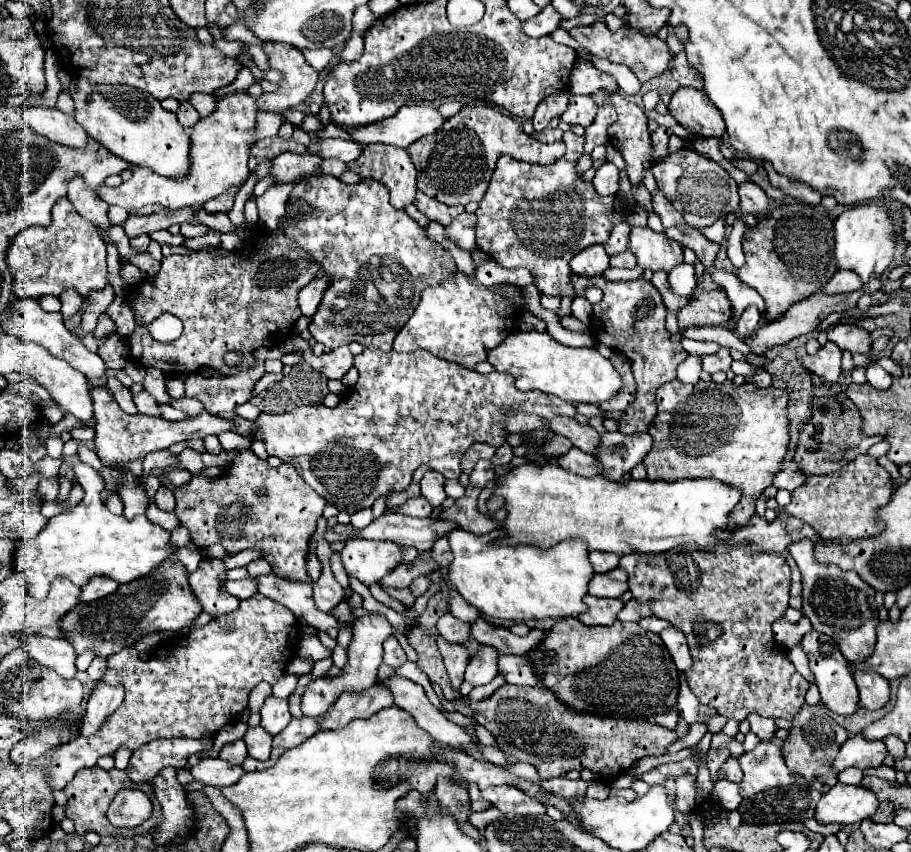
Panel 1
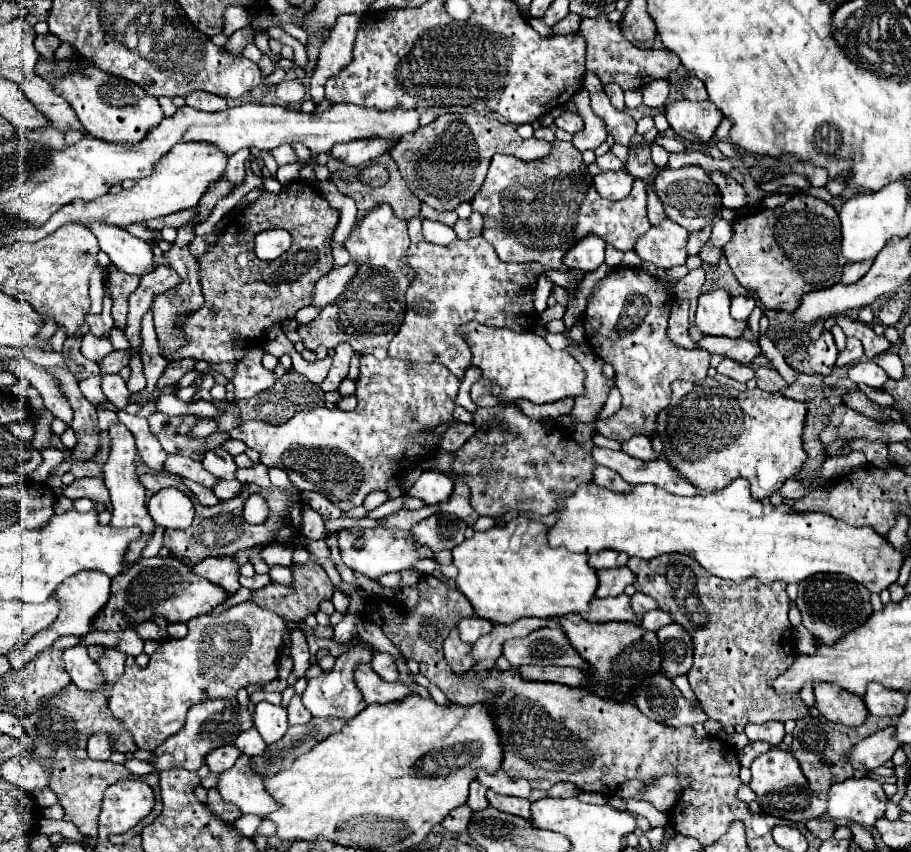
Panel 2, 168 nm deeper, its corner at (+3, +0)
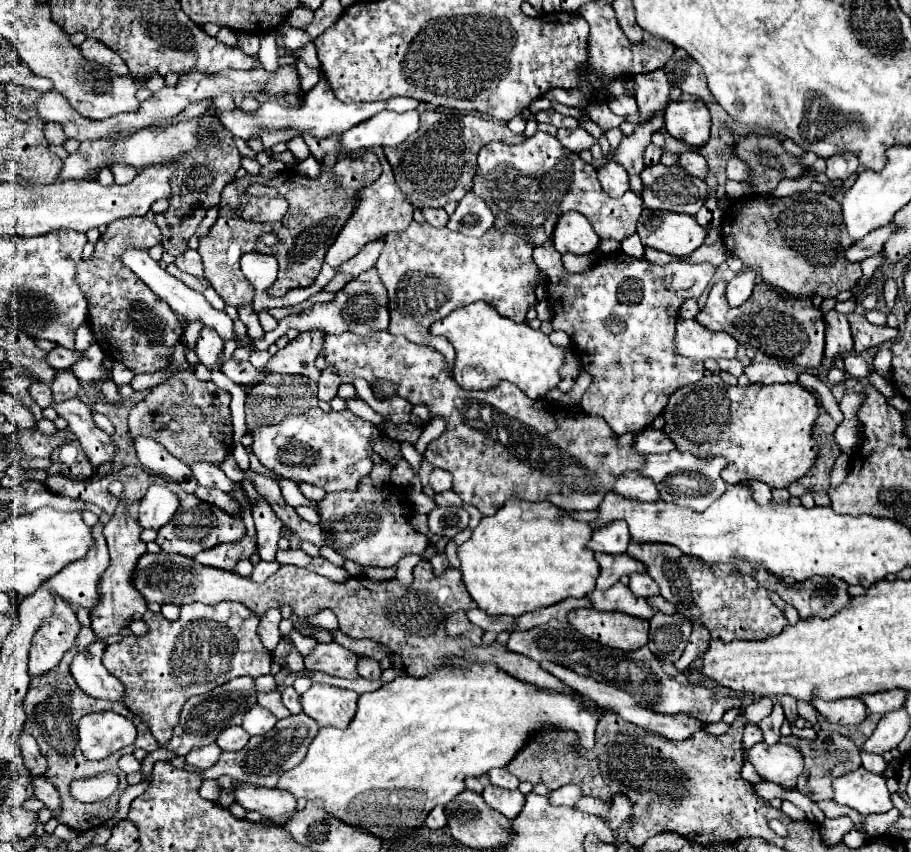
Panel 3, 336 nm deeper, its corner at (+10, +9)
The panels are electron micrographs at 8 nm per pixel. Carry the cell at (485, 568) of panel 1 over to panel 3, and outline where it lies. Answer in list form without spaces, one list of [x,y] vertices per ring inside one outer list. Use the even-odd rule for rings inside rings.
[[[508,500],[494,516],[482,518],[472,530],[472,536],[458,546],[462,580],[476,606],[492,616],[520,616],[536,608],[552,606],[566,598],[584,598],[594,590],[598,578],[598,562],[594,560],[594,552],[586,548],[590,536],[590,524],[572,520],[562,508],[556,508],[548,502]]]

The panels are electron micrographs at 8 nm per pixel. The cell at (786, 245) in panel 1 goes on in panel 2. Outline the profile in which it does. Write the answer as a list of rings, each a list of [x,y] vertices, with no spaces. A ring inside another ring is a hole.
[[[795,195],[785,205],[775,209],[763,209],[749,217],[739,217],[733,221],[733,239],[725,245],[725,257],[737,281],[751,293],[759,297],[765,309],[775,311],[795,311],[809,291],[827,289],[841,281],[843,265],[847,263],[841,249],[841,229],[839,215],[833,205],[807,195]]]

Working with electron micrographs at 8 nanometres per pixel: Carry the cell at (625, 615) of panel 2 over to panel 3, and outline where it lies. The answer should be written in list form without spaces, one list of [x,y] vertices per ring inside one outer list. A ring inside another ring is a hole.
[[[614,584],[608,590],[594,590],[586,596],[592,604],[594,610],[616,610],[616,612],[624,612],[624,614],[632,614],[636,618],[652,618],[656,614],[656,610],[652,606],[646,604],[644,598],[636,598],[628,586],[624,584]]]

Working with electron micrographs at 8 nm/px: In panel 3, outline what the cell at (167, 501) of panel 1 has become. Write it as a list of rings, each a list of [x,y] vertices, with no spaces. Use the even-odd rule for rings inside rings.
[[[152,484],[140,500],[138,522],[142,528],[162,528],[180,508],[180,498],[166,484]]]

